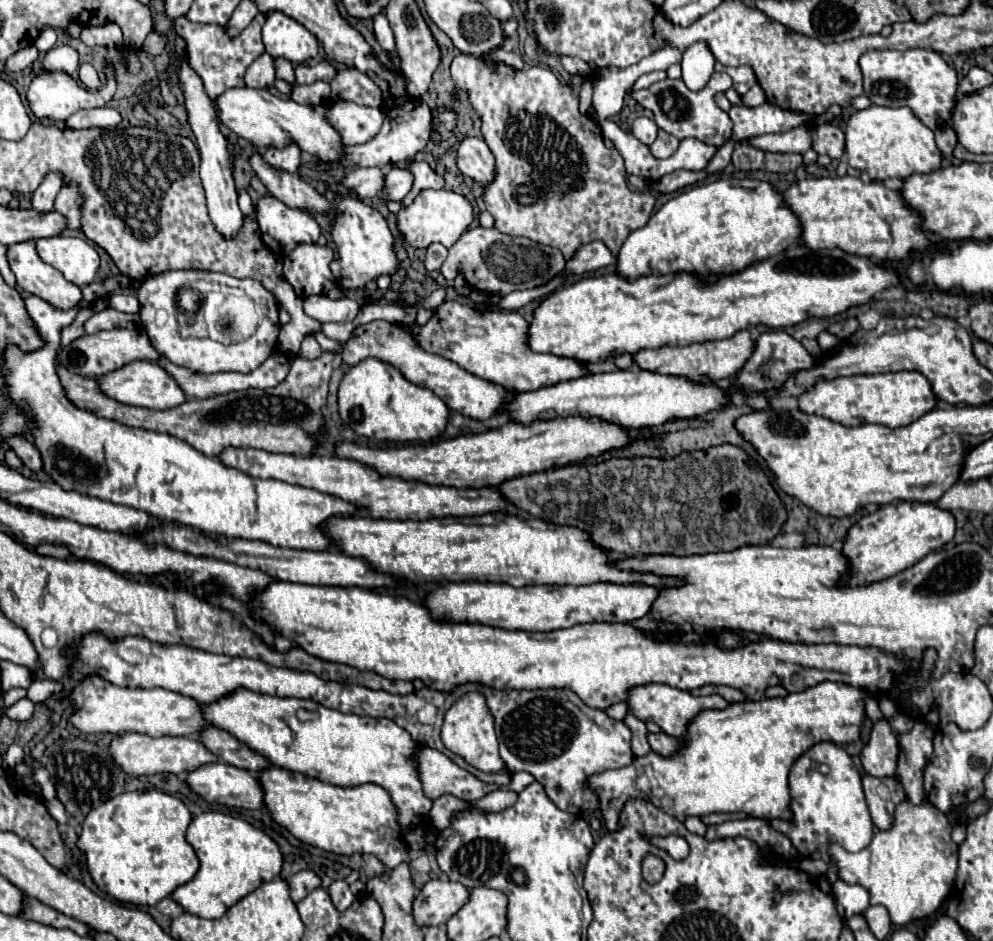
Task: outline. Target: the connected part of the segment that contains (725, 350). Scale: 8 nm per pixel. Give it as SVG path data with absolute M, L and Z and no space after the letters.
M739 330L735 336L715 342L691 344L691 346L663 346L657 350L639 350L633 360L641 370L649 370L663 376L683 376L691 382L721 382L733 376L751 356L753 340L749 330Z

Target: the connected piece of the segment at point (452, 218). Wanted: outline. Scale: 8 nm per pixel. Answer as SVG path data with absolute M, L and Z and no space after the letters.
M423 190L411 206L403 206L397 214L397 226L405 242L409 242L413 248L427 248L433 242L441 242L445 248L451 248L461 234L469 230L473 220L473 206L463 194L453 190Z

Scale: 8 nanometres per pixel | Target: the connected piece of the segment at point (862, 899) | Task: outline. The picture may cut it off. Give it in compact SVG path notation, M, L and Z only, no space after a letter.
M837 880L833 884L833 892L837 898L837 912L843 920L847 920L855 914L863 914L869 908L869 894L863 886Z

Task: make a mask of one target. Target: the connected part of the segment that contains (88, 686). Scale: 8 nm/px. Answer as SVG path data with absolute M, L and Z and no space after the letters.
M87 676L69 698L77 708L71 722L85 734L141 732L149 736L199 736L209 726L207 720L203 720L203 712L199 712L201 704L197 700L165 688L131 690L119 688L99 676Z

